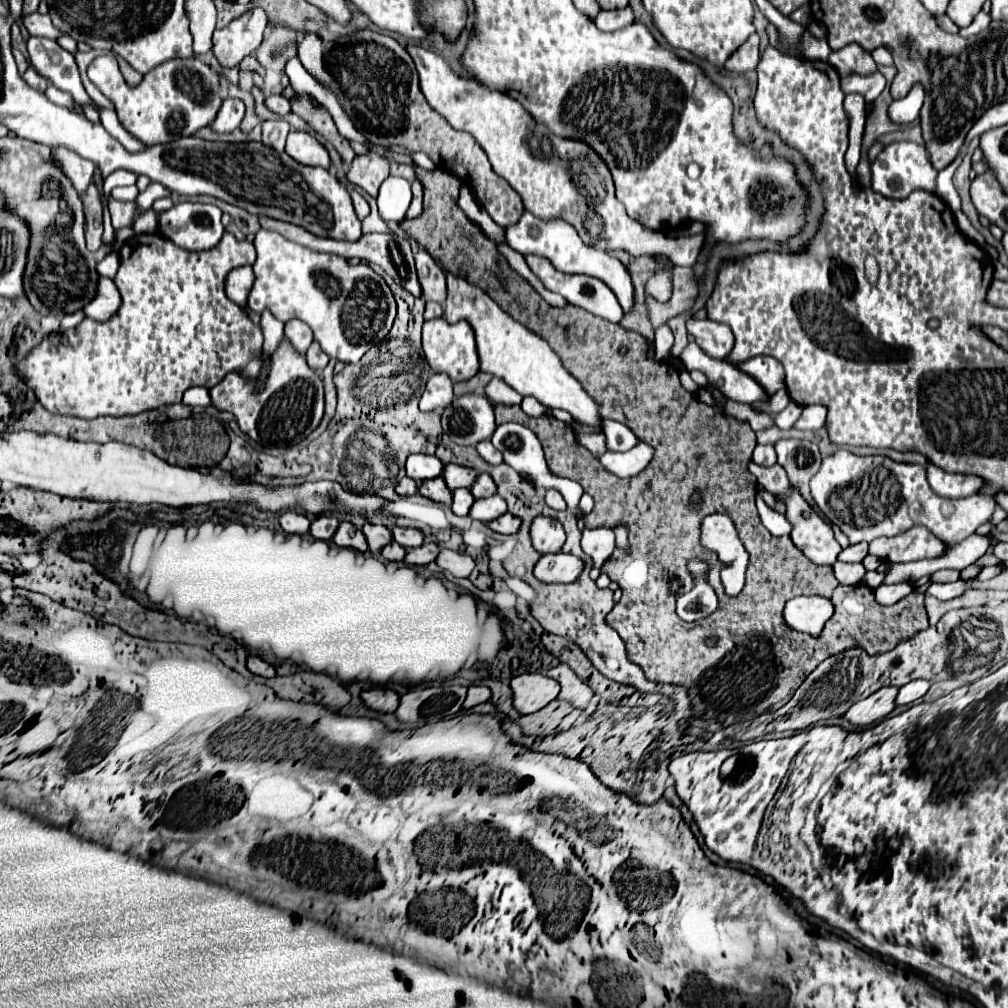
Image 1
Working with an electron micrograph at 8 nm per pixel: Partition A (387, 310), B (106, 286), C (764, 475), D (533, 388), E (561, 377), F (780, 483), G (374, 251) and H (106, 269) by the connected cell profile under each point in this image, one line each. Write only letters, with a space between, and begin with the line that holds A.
A
B
C F
D E
G
H

